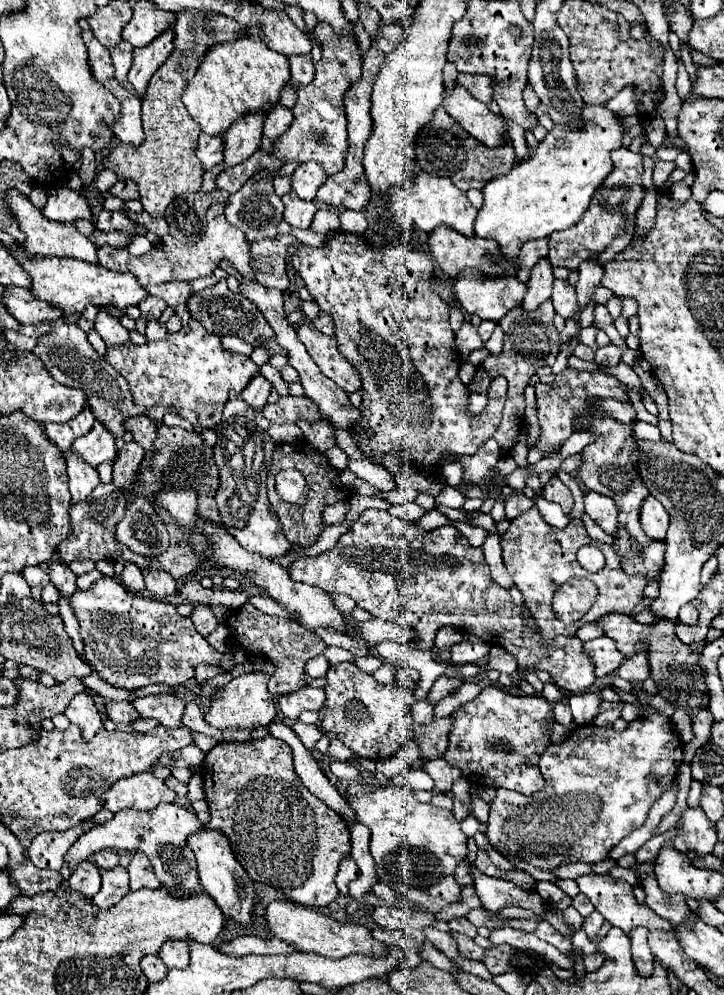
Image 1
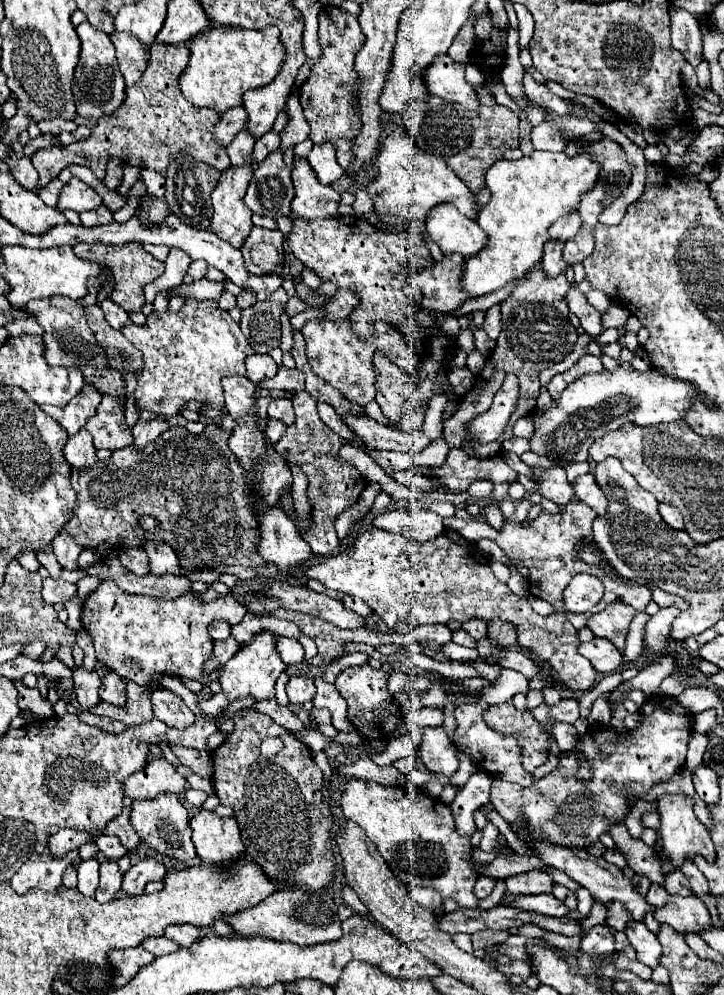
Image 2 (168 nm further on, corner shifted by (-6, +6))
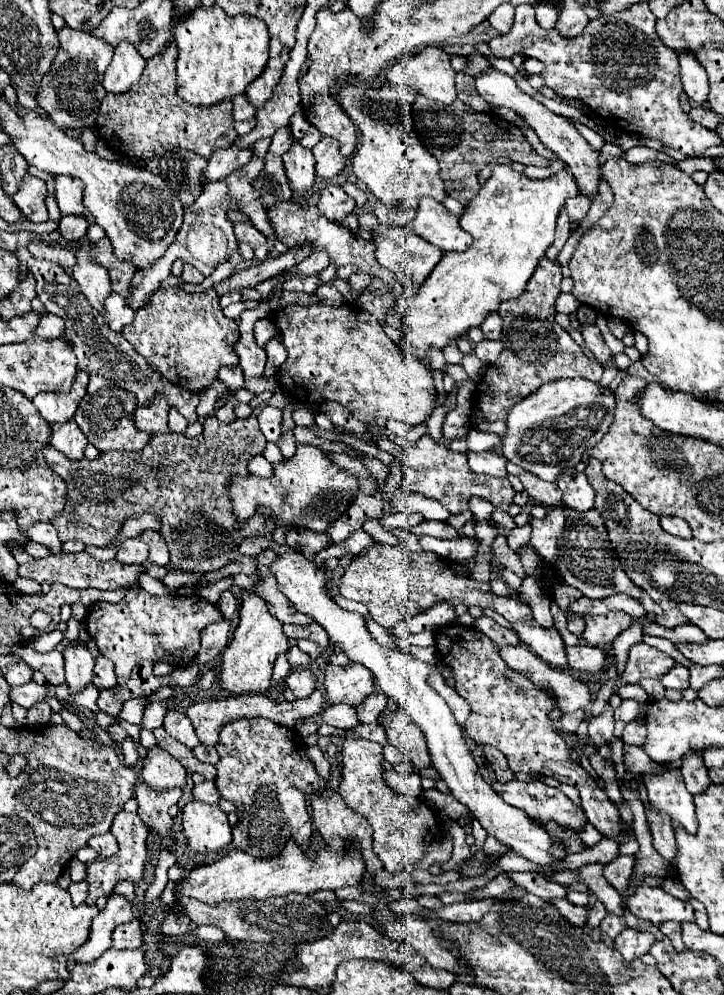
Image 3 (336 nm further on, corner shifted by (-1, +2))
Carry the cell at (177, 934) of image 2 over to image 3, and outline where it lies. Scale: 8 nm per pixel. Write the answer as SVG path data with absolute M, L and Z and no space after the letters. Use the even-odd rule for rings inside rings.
M182 914L182 916L166 916L160 930L166 936L184 936L190 928L190 920Z

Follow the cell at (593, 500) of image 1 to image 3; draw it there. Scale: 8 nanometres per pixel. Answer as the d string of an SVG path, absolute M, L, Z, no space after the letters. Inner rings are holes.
M566 470L566 474L562 474L562 478L558 478L556 484L564 492L562 500L568 508L578 512L588 512L594 508L594 488L584 472Z

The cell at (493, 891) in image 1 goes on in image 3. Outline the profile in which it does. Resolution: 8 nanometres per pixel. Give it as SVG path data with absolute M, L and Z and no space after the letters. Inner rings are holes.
M566 898L562 900L552 900L552 904L556 906L556 910L574 926L584 926L586 924L586 918L588 918L588 910L586 908L580 908L580 906L574 906L570 904Z

